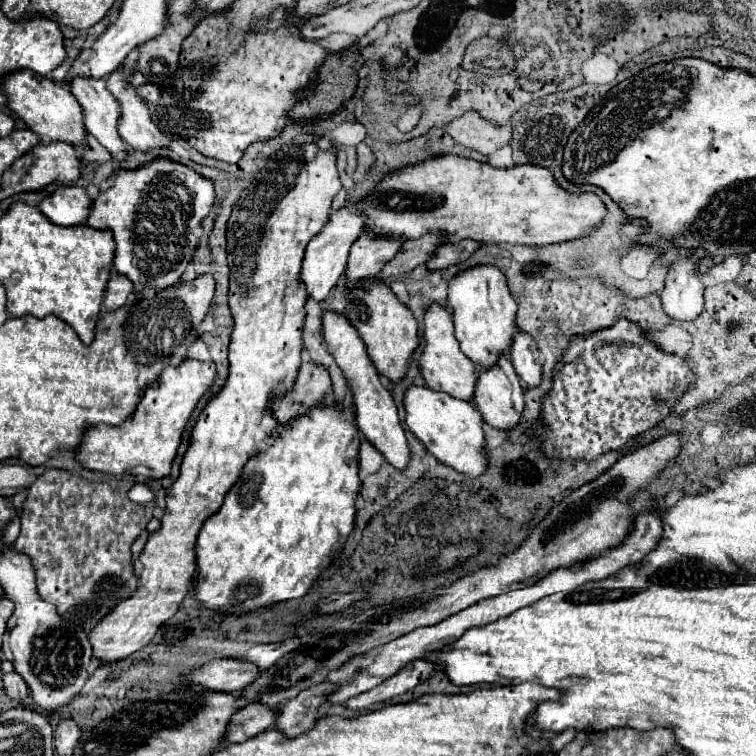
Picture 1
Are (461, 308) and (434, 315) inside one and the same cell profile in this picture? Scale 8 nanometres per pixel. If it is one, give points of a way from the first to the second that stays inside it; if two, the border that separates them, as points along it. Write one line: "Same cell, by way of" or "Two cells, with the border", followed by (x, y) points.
Two cells, with the border (447, 306), (451, 310), (454, 335), (460, 344), (460, 349), (464, 352), (464, 355), (470, 358), (470, 361), (476, 364), (478, 369)

